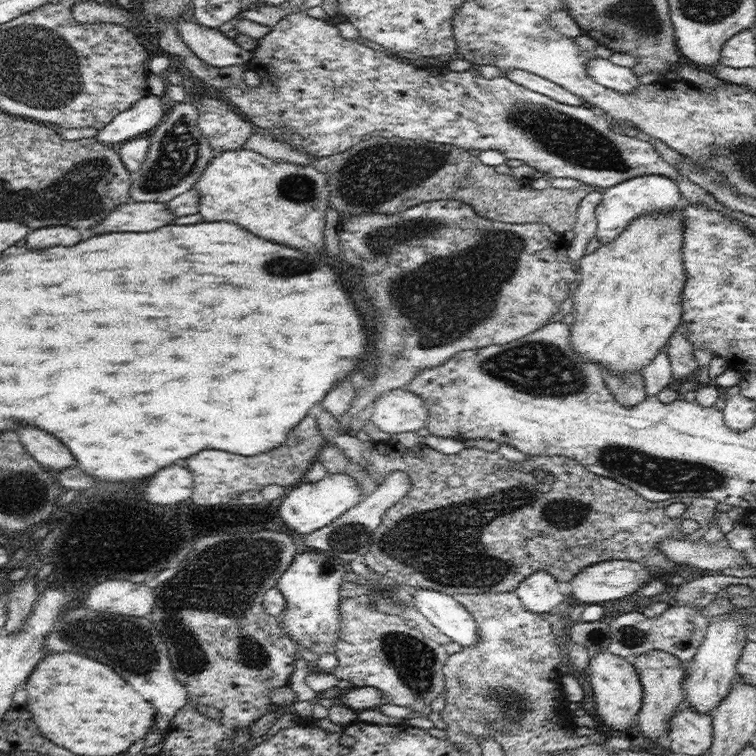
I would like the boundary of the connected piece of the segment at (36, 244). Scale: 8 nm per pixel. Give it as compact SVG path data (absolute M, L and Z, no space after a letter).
M46 226L40 230L31 229L25 236L23 245L30 248L50 248L50 246L74 246L80 242L80 232L68 226Z

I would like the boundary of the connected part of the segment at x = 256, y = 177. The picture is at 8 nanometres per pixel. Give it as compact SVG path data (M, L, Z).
M237 148L214 155L192 189L200 193L199 212L208 222L236 222L248 232L298 248L306 254L324 250L324 224L329 206L331 184L313 164L298 166L272 160L263 154Z

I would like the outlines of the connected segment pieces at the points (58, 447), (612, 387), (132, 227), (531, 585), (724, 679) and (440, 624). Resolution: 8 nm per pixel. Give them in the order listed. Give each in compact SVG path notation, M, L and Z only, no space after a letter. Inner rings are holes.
M22 426L18 428L18 436L26 450L52 473L76 464L70 450L66 450L66 446L58 442L58 438L46 434L44 430L38 430L34 426Z
M640 369L623 375L615 375L606 370L603 370L603 372L603 379L608 390L619 403L622 403L622 406L627 406L628 408L636 406L647 397L645 380Z
M133 201L112 210L108 218L92 228L94 234L108 234L108 232L150 232L158 230L174 220L167 203Z
M540 570L521 580L515 588L515 593L528 610L539 615L547 614L552 608L560 606L567 598L560 593L558 585L556 585L557 581L554 575L548 574L546 570Z
M740 609L729 612L728 618L721 617L720 621L709 623L703 643L698 647L693 658L686 663L686 674L684 679L685 696L690 702L690 706L697 710L697 713L713 713L715 708L722 702L723 698L730 692L733 683L738 678L737 662L740 660L744 645L747 643L745 622L740 617Z
M425 588L413 589L415 607L440 631L458 642L462 647L471 647L478 639L478 627L467 608L453 595Z

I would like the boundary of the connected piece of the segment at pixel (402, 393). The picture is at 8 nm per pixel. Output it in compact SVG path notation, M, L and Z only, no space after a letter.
M396 388L382 395L372 406L371 422L394 437L426 428L428 409L423 400L407 388Z

